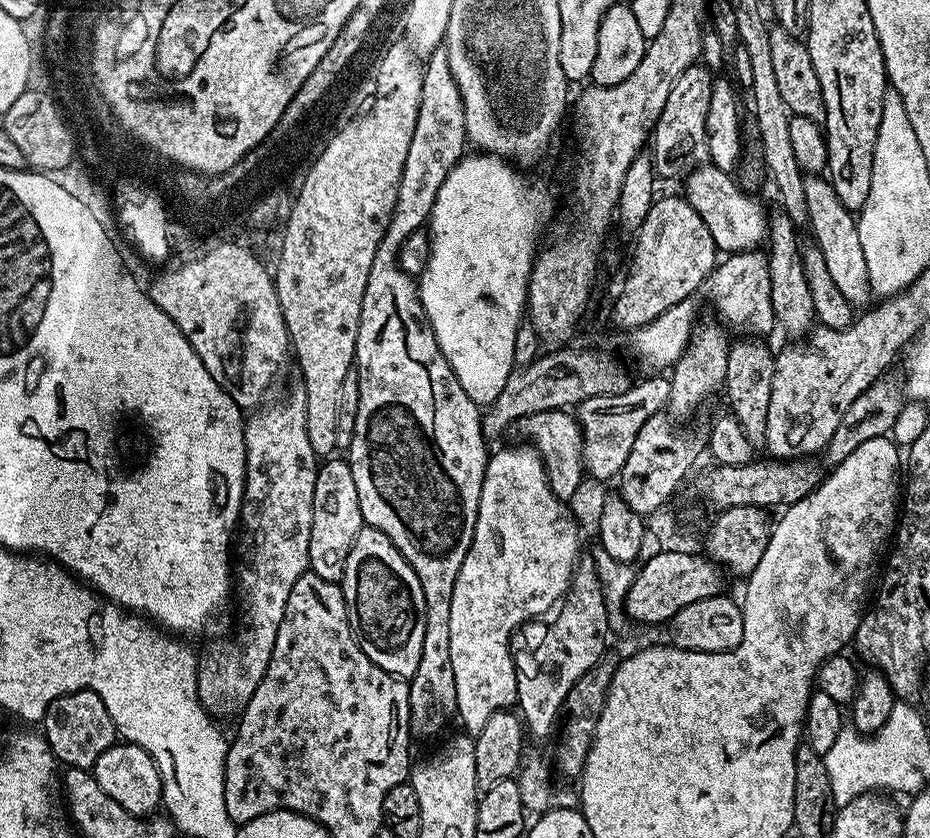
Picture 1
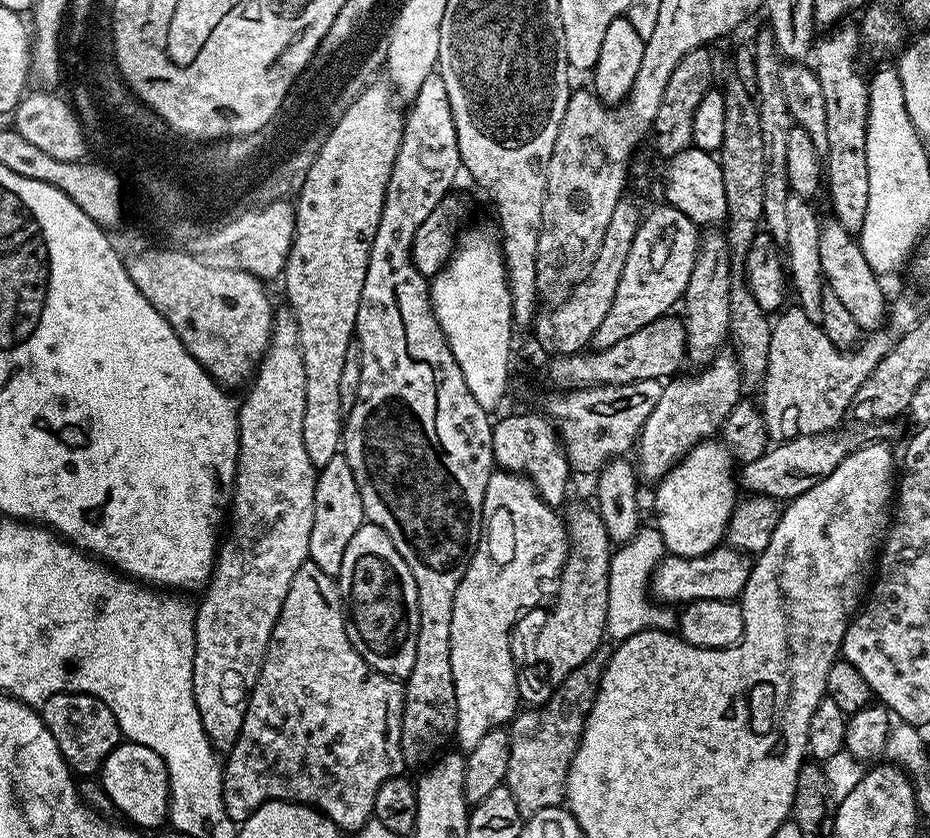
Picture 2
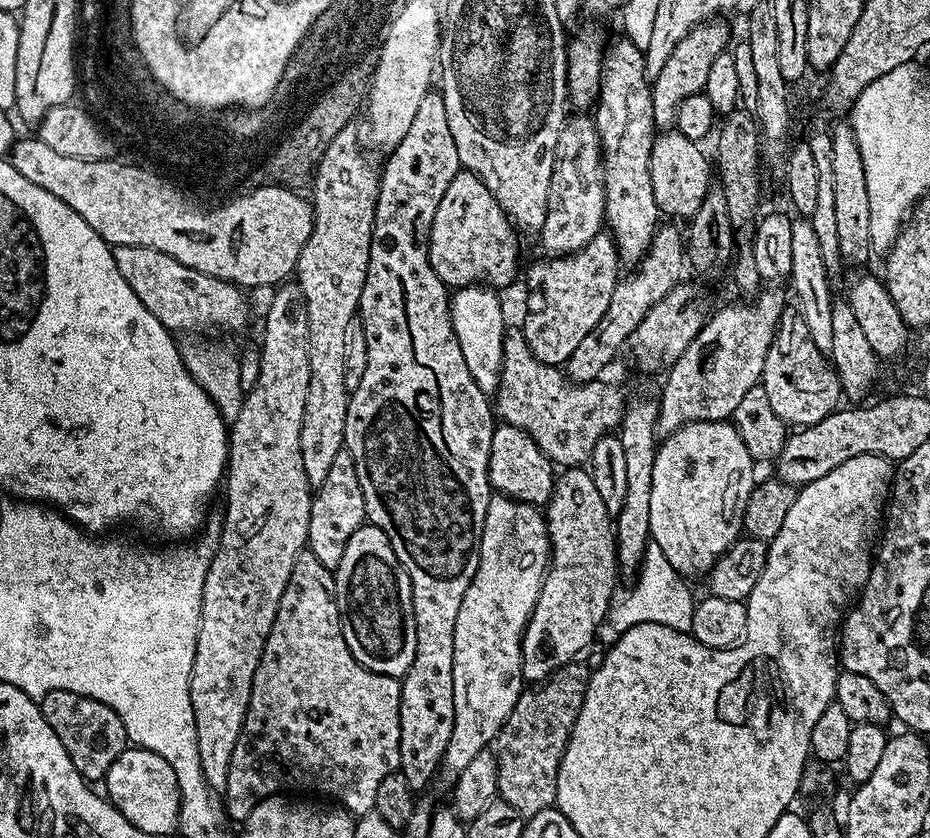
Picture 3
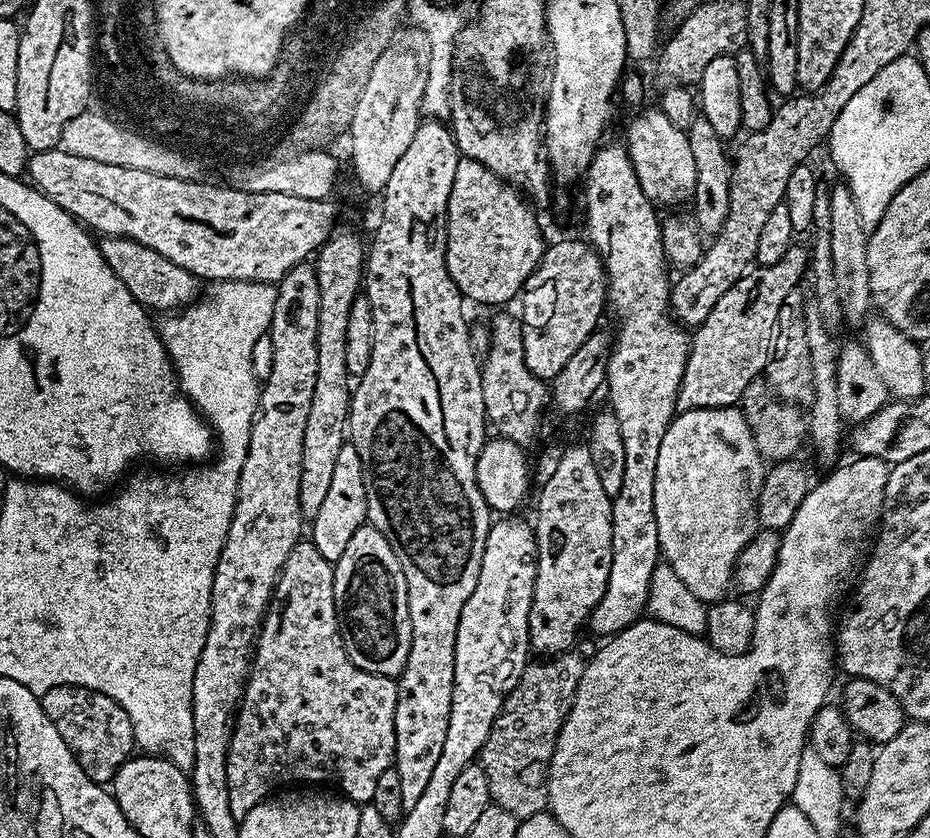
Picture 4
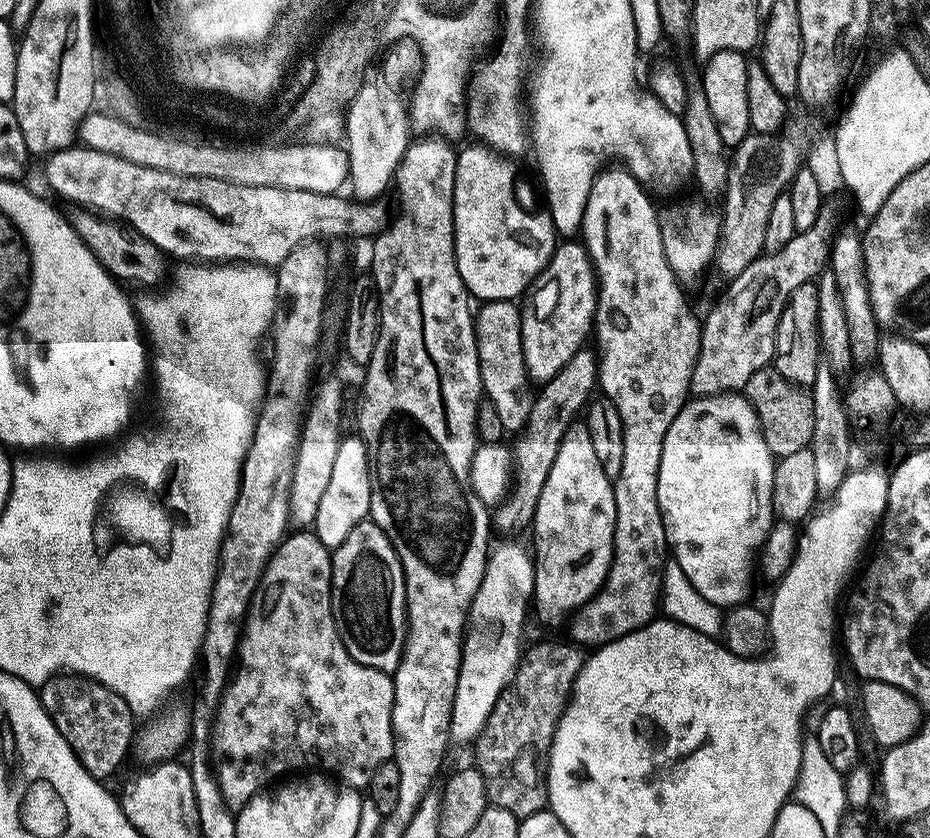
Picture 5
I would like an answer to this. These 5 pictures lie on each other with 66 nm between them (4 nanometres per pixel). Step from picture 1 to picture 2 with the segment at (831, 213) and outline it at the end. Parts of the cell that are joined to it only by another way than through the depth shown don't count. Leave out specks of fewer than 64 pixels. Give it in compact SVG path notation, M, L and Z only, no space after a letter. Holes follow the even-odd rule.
M835 218L825 219L820 225L818 250L822 254L822 270L827 287L846 306L847 312L854 314L854 322L865 333L873 333L885 323L889 314L889 301L884 301L884 288L880 285L881 277L866 262L857 237L846 230Z

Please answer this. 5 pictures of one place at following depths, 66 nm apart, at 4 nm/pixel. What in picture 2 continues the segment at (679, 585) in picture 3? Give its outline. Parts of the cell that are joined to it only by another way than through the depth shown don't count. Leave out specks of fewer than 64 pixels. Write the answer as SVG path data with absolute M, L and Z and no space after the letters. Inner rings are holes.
M641 526L636 531L636 537L613 551L610 562L610 598L606 606L606 632L611 639L613 636L613 641L625 640L648 628L672 632L677 627L677 613L672 613L671 607L650 599L653 572L665 555L664 539L654 526Z

